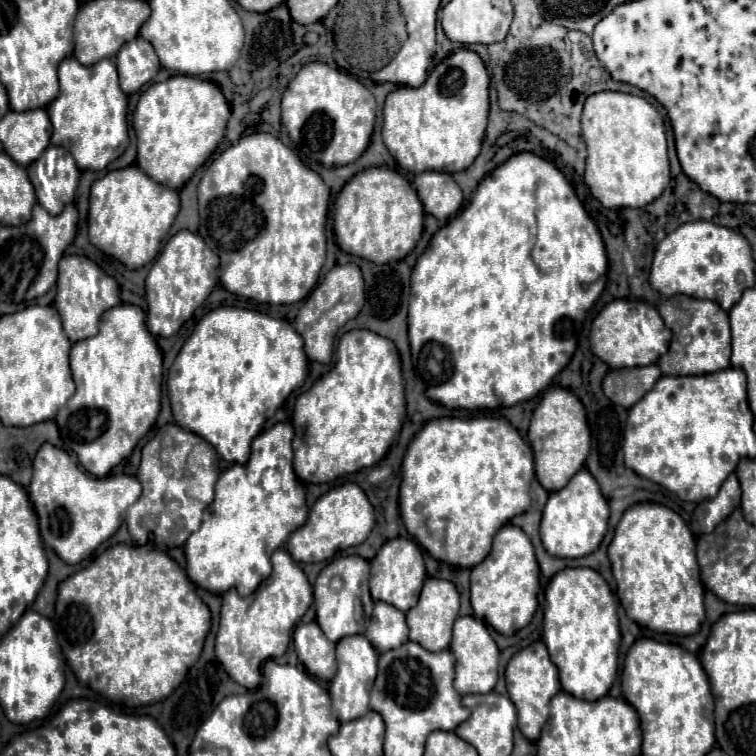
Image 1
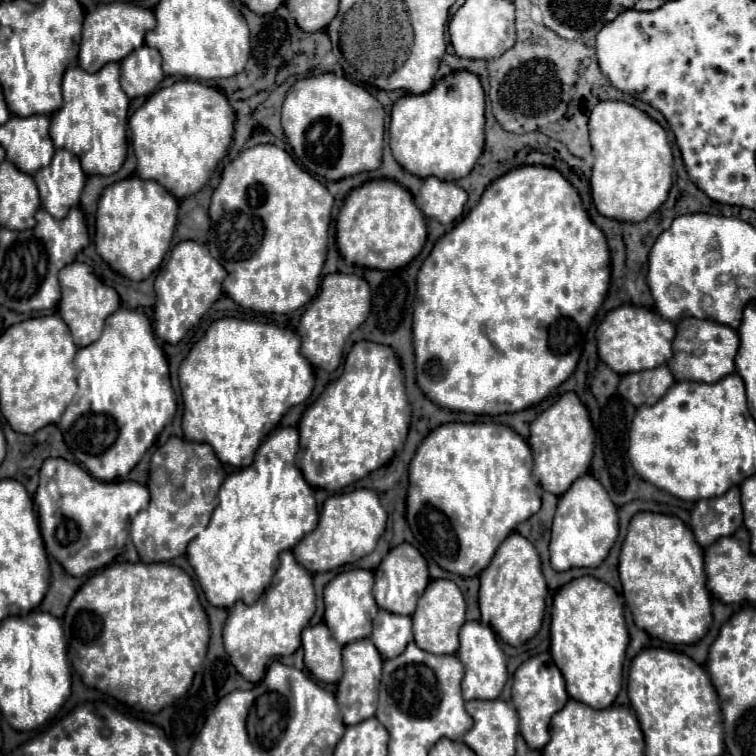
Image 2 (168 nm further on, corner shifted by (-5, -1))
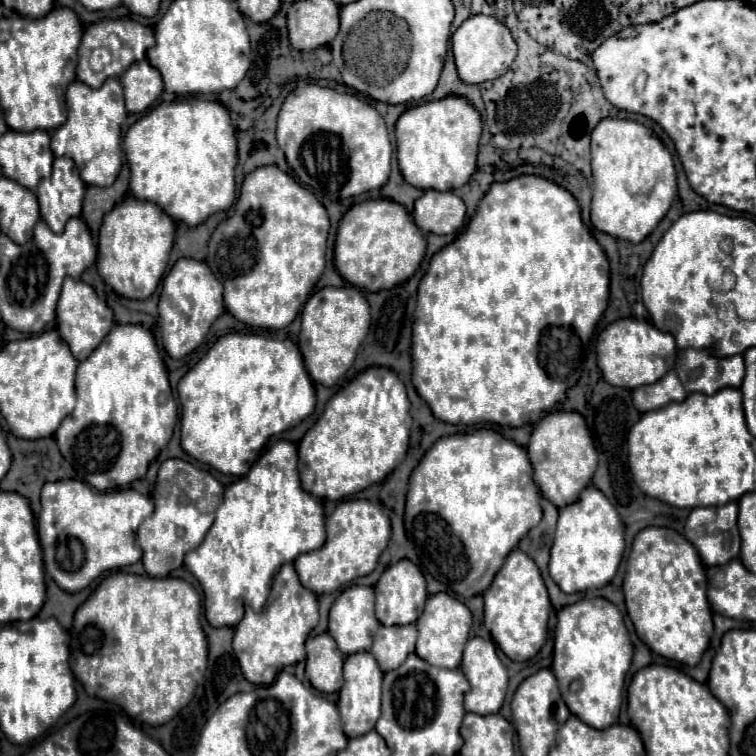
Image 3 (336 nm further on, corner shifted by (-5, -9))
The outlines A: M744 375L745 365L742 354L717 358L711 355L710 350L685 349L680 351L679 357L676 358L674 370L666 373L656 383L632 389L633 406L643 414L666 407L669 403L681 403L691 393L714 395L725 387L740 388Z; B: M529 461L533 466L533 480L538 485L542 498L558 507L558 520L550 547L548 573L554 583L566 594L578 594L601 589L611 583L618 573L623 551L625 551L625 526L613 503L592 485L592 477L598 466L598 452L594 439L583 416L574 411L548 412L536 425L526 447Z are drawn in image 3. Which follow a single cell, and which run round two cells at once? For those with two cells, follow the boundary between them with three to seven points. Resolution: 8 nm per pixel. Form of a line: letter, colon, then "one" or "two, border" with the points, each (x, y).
A: two, border (675, 370), (682, 387), (688, 393)
B: two, border (591, 484), (579, 494), (576, 502), (562, 506), (558, 510)

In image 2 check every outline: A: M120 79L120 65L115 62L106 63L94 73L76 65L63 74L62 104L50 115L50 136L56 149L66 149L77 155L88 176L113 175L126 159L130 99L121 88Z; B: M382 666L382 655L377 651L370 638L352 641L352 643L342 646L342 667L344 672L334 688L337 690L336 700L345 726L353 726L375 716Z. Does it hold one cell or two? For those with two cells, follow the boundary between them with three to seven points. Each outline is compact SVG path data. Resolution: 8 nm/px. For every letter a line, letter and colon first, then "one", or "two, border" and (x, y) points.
A: one
B: one

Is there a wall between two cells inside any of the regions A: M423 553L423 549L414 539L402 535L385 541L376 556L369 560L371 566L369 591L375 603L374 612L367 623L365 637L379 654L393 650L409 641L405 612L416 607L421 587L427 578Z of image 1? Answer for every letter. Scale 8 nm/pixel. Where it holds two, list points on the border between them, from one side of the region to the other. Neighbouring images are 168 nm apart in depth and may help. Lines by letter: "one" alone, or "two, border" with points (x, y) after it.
A: two, border (375, 602), (384, 601), (404, 613)

